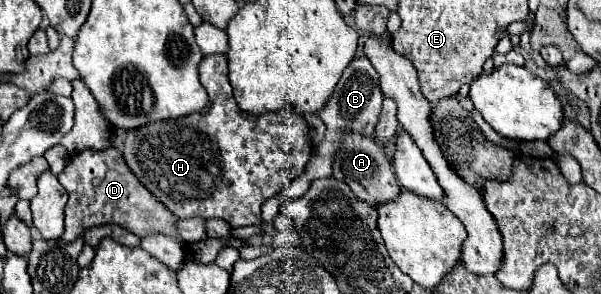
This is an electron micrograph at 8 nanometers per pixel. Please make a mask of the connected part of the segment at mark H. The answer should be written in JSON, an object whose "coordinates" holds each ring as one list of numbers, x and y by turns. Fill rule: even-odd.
{"coordinates":[[204,55,198,73,200,83,208,91,210,105,202,113,192,113,180,117,178,121,154,121,154,125,142,125,142,129,128,129,122,149,126,165,138,181,142,181,142,185,180,219,216,217,224,219,232,227,260,225,262,203,280,195,296,177,304,173,312,149,308,125,302,113,294,113,294,109,282,109,282,113,262,113,262,117,244,115,232,95,226,55]]}

